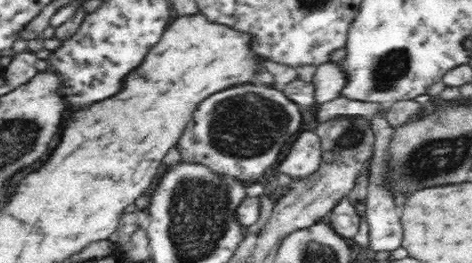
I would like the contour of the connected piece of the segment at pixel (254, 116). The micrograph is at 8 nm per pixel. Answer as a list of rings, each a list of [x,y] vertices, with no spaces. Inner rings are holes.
[[[259,82],[230,86],[200,104],[196,120],[190,120],[190,126],[186,126],[180,138],[181,157],[254,182],[264,170],[280,164],[282,146],[302,128],[302,111],[281,88]],[[224,144],[228,144],[228,150]]]

